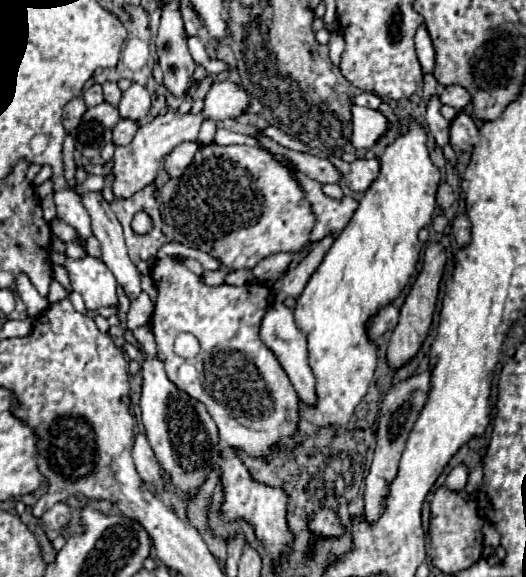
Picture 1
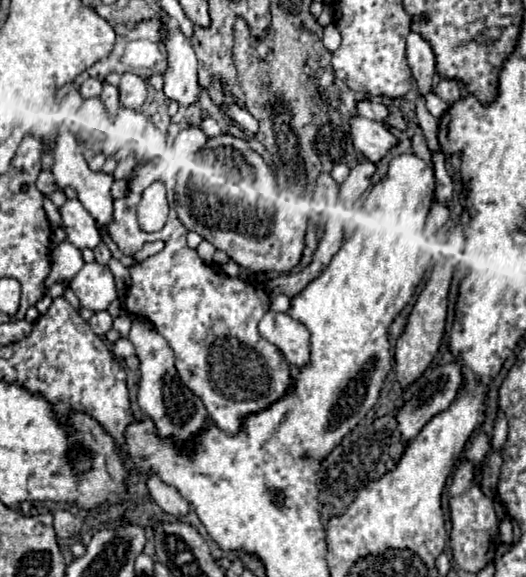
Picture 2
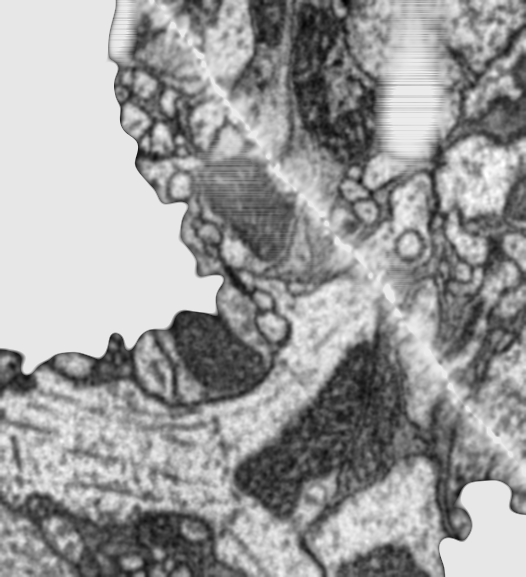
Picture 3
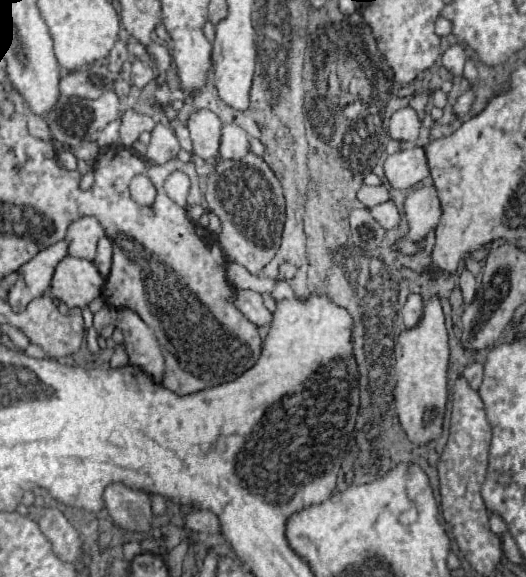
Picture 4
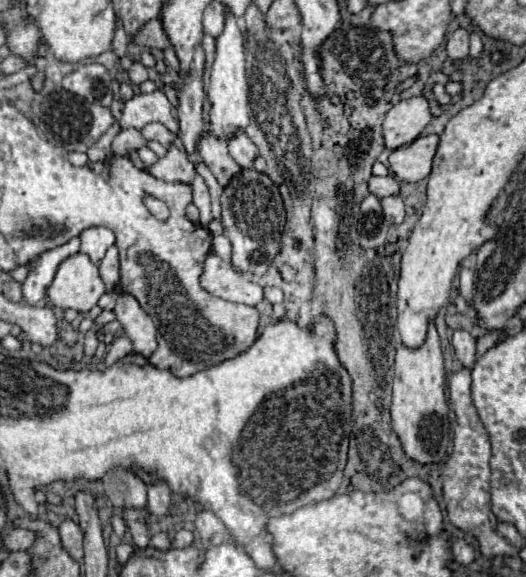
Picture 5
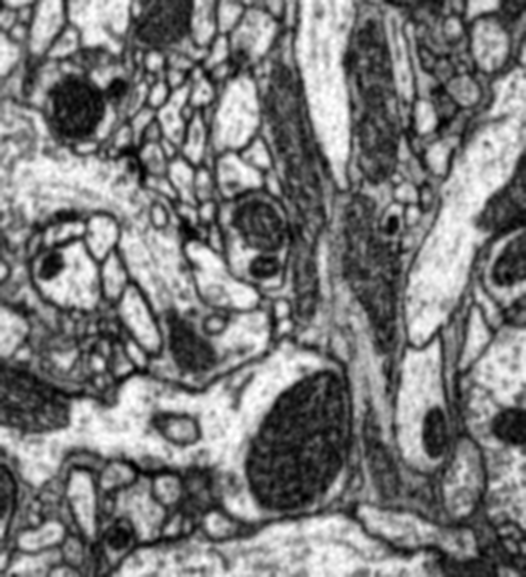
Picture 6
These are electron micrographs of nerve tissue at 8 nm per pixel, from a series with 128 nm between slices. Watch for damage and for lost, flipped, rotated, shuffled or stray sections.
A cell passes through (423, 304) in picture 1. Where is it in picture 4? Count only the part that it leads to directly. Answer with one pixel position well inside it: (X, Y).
(421, 398)

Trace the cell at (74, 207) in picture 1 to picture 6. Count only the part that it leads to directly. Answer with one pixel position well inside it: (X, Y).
(103, 232)

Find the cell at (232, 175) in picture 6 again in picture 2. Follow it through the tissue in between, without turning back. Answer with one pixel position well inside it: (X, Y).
(181, 81)

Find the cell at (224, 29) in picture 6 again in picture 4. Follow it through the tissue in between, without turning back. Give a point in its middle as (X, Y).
(218, 9)

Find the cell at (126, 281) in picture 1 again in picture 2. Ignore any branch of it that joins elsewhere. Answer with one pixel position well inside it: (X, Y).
(71, 169)

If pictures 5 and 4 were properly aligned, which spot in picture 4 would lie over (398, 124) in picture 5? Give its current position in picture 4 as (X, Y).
(400, 127)

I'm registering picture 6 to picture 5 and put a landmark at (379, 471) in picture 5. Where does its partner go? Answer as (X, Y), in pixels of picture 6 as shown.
(380, 469)

